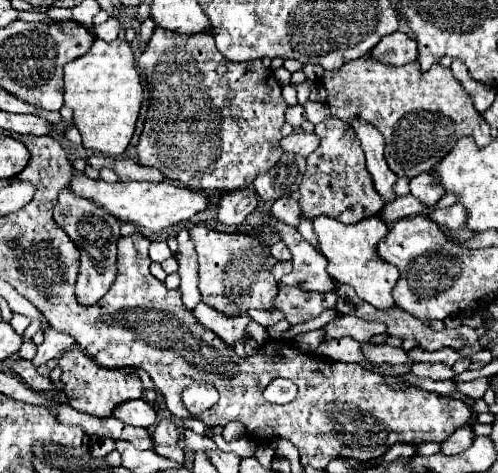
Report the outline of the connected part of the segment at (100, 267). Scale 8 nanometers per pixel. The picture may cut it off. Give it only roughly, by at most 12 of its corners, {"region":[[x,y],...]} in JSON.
{"region":[[63,190],[55,222],[81,252],[77,298],[115,282],[119,220]]}

